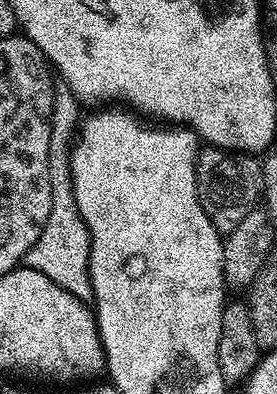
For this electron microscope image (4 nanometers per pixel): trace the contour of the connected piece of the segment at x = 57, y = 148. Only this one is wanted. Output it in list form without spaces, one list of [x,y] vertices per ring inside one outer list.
[[[60,81],[54,82],[53,108],[49,118],[51,125],[49,180],[53,186],[51,217],[47,217],[47,225],[43,225],[43,233],[39,233],[39,241],[35,241],[31,249],[27,249],[23,263],[24,266],[51,277],[51,281],[67,289],[67,293],[89,301],[93,297],[93,286],[89,280],[89,230],[77,208],[77,202],[73,196],[73,178],[69,175],[69,156],[82,117],[82,104],[71,93],[68,85]]]

